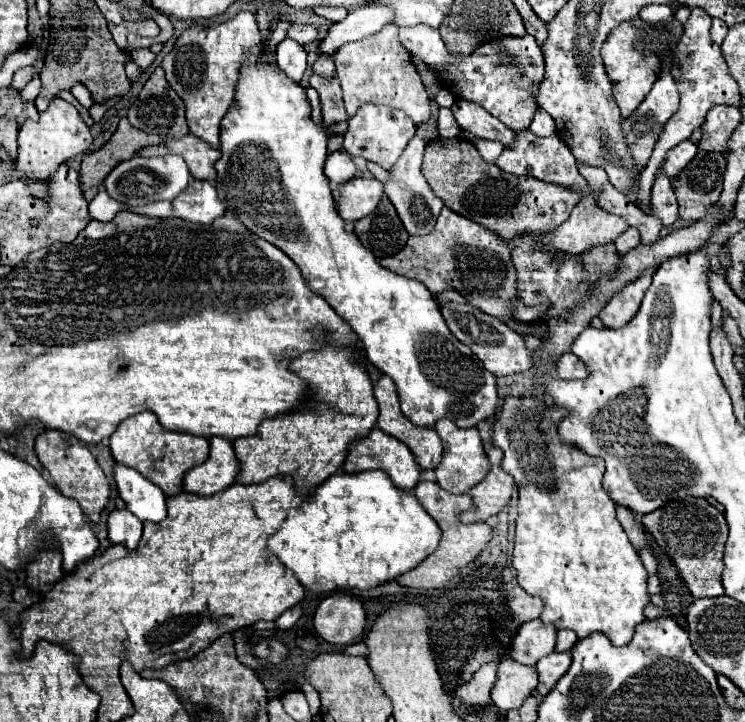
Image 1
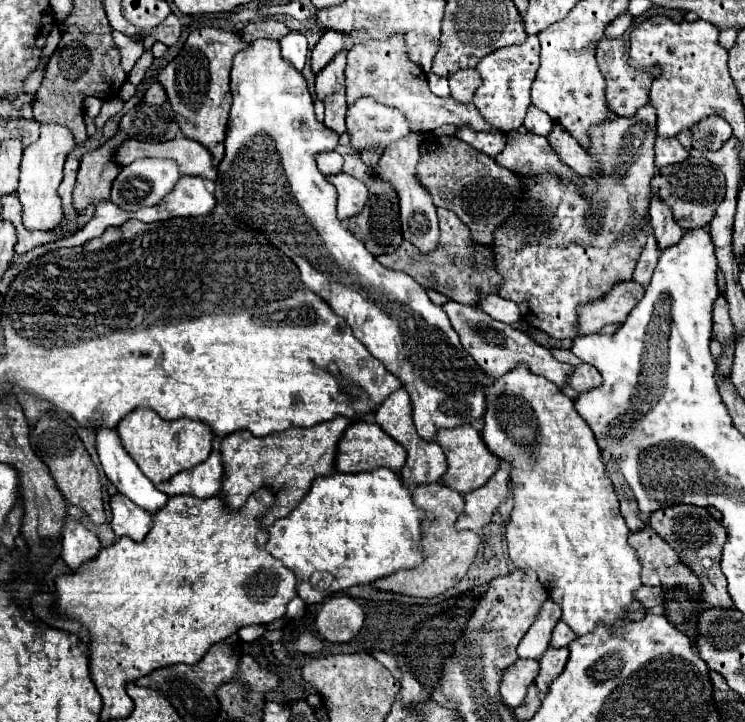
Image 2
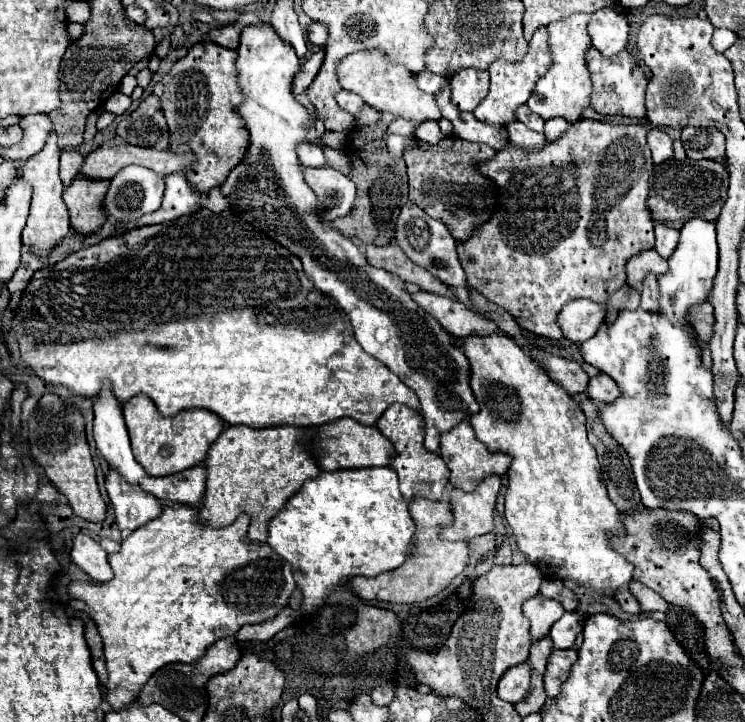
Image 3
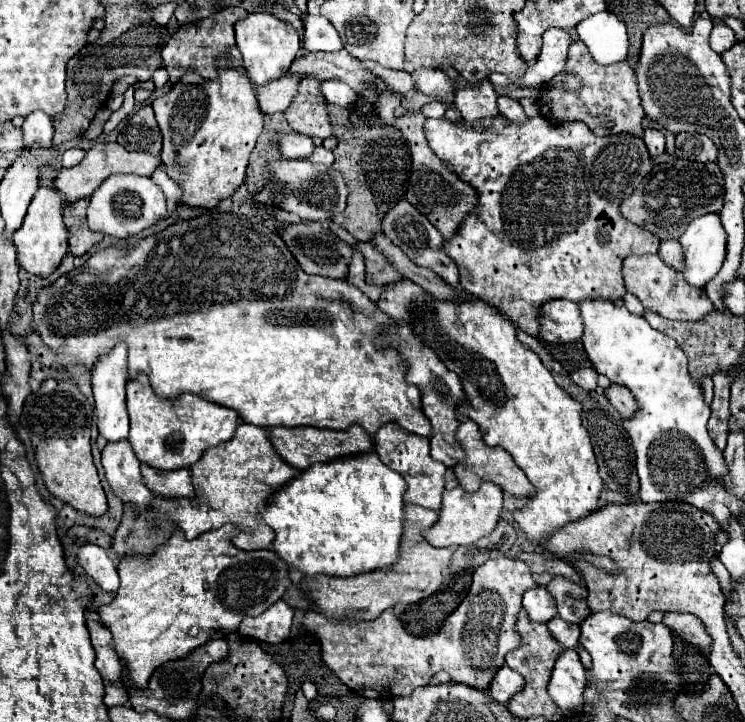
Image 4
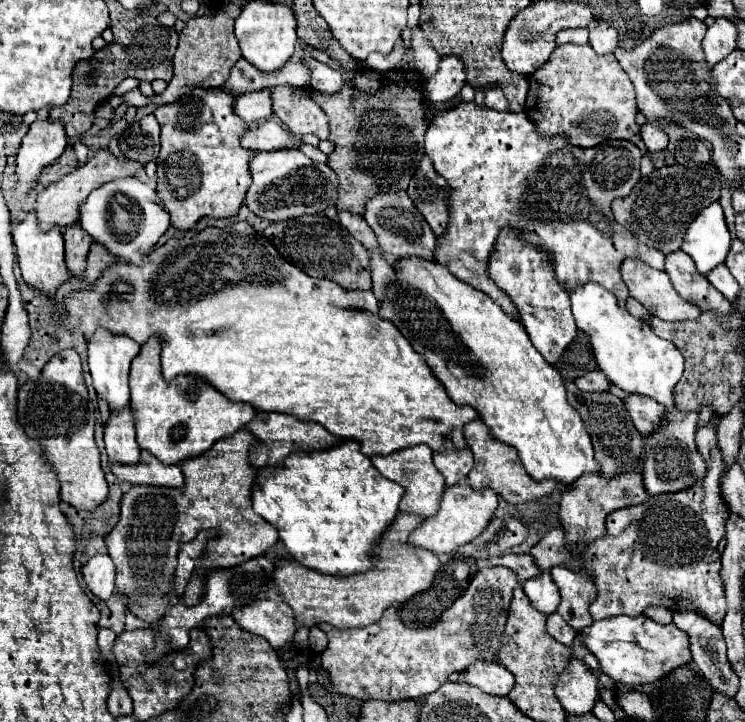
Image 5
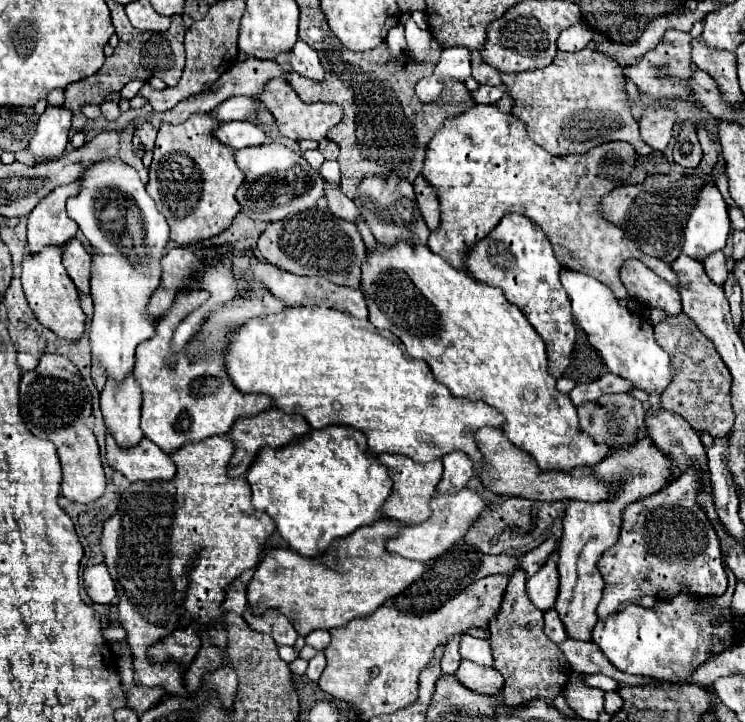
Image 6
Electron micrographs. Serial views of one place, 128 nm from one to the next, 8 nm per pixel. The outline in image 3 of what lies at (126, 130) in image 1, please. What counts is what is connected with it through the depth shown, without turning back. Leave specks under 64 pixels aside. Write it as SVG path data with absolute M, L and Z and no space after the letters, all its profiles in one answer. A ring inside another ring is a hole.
M76 176L72 184L64 190L64 204L70 212L70 224L80 234L96 232L108 212L104 210L104 196L108 192L110 180L92 180L86 176Z

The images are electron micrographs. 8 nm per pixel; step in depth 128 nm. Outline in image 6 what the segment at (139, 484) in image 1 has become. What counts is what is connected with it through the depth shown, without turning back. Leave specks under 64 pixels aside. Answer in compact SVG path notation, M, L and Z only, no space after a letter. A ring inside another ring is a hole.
M118 158L96 162L88 172L84 172L82 190L78 196L70 198L68 216L78 224L88 242L94 248L92 256L92 300L94 300L94 318L90 326L90 348L92 358L98 360L106 378L114 384L122 384L134 366L134 350L138 344L154 336L154 322L146 316L144 308L152 292L158 288L160 280L160 258L168 242L168 224L162 212L158 212L154 200L148 196L144 184L140 182L134 168L124 164Z

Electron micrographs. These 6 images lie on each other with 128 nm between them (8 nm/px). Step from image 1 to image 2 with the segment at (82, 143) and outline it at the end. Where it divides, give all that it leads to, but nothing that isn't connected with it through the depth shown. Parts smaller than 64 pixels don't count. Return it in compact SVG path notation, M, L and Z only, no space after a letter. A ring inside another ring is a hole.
M42 124L40 138L24 148L22 164L20 164L20 186L18 196L24 206L24 226L28 230L52 230L62 222L62 206L56 188L62 182L62 168L66 156L74 150L74 134L68 126L62 124Z

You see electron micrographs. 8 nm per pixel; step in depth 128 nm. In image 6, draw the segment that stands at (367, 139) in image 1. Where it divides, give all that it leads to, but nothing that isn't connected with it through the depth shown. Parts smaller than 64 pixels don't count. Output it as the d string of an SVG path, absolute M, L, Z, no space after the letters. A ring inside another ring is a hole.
M302 40L296 42L296 46L290 52L290 62L292 62L294 72L298 72L300 76L316 80L316 82L324 80L324 68L320 64L320 58L306 42Z

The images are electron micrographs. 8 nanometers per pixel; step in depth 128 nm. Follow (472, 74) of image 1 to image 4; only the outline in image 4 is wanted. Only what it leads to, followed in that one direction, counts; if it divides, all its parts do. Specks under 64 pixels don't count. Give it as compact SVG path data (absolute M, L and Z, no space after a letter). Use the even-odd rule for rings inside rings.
M548 28L542 34L542 48L534 64L528 64L526 72L522 74L520 80L510 78L508 74L490 74L490 82L494 86L514 86L514 88L530 88L530 86L540 86L548 84L556 74L564 70L566 56L568 56L568 46L570 46L570 34L562 28Z

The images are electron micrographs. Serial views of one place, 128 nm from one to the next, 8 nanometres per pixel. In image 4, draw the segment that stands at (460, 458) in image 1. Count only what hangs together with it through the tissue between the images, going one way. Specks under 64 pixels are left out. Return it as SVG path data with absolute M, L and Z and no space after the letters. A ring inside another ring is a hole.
M470 420L462 422L456 430L456 440L460 440L458 444L462 446L462 450L466 452L464 460L458 462L452 470L458 478L458 484L466 490L466 492L474 492L480 488L482 482L494 482L498 484L504 492L510 492L514 496L530 496L532 494L532 484L528 482L528 478L524 476L524 472L516 466L516 462L512 460L512 456L504 450L504 448L490 448L484 444L480 430L476 428L476 424L472 424Z

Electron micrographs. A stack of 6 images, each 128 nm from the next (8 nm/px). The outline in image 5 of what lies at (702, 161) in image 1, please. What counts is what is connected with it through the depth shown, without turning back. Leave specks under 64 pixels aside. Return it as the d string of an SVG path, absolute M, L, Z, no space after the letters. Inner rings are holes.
M714 164L662 166L644 176L626 198L612 202L612 212L618 224L628 228L640 242L662 250L664 254L680 248L690 222L712 202L720 198L720 174Z

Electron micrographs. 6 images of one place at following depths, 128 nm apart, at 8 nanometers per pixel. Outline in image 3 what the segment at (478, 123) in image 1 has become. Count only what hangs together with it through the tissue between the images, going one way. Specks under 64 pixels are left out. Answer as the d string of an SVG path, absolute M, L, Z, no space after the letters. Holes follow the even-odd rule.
M358 50L344 58L338 64L338 78L344 90L358 94L368 106L376 108L378 112L390 112L394 116L412 120L416 126L420 126L426 120L440 120L442 112L438 108L438 102L432 94L426 94L416 84L416 74L406 70L406 66L394 62L388 54L382 50Z

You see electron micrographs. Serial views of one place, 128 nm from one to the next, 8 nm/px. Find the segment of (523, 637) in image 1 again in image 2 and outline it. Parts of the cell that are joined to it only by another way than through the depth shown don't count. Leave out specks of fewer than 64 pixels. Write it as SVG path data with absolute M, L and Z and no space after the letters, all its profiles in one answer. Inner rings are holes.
M546 600L544 608L540 610L540 616L530 626L526 636L520 640L518 656L520 658L538 660L548 650L550 638L552 638L552 630L554 630L558 620L560 620L560 606L554 604L552 600Z

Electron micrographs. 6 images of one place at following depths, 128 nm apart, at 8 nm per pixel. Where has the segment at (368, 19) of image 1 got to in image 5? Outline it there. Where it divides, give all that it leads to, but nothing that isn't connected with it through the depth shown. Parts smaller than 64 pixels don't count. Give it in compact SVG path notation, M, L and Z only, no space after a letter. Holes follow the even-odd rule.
M264 88L264 90L240 94L236 98L236 114L248 120L248 124L268 120L272 116L272 90Z

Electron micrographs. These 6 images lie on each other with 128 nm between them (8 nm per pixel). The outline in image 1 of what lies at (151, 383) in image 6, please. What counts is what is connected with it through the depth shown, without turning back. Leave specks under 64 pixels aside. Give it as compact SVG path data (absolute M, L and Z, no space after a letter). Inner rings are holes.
M140 412L130 418L126 418L116 432L110 436L110 450L112 456L118 464L124 464L128 468L138 470L142 476L146 476L150 482L154 482L166 496L176 496L182 492L182 480L184 474L194 468L204 464L208 458L208 440L202 436L192 436L192 434L178 434L164 430L156 416L152 412Z

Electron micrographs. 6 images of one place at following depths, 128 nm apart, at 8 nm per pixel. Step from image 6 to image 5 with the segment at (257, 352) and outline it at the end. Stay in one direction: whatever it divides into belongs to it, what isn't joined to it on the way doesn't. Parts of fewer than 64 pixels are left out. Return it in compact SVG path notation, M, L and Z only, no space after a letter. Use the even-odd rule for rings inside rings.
M232 220L232 226L228 226L228 228L216 228L216 226L208 226L208 228L206 228L206 230L202 230L202 232L198 232L198 234L194 234L194 236L182 236L182 238L170 238L170 240L168 240L168 242L166 242L166 244L162 244L162 246L158 246L158 248L154 248L154 250L152 250L152 252L150 252L150 254L146 254L146 256L144 256L144 258L142 258L142 264L124 264L124 262L112 262L112 264L108 264L108 266L106 266L106 268L104 268L104 272L106 272L106 274L110 274L110 272L116 272L116 274L114 274L114 276L116 276L116 280L120 280L120 282L126 282L126 284L130 284L130 286L132 286L132 292L126 292L126 294L120 294L120 296L118 296L118 294L112 294L112 280L110 280L110 278L112 278L112 274L110 274L110 276L108 276L108 280L104 280L104 276L102 276L102 278L100 278L100 280L98 280L98 282L96 282L96 284L92 284L92 286L88 286L88 290L90 290L90 294L92 294L92 298L90 298L90 302L88 302L88 308L82 308L82 304L80 304L80 302L82 302L82 298L80 298L80 290L76 290L76 292L72 292L72 294L68 294L68 296L66 296L66 298L64 298L64 314L62 314L62 316L60 316L60 324L62 324L62 326L64 326L64 328L66 328L66 330L72 330L72 332L80 332L80 334L82 334L82 336L84 336L84 338L86 338L86 340L92 340L92 334L94 334L94 332L96 332L96 328L104 328L104 330L108 330L108 332L110 332L110 334L118 334L118 336L130 336L130 338L132 338L132 340L136 340L136 342L138 342L138 344L140 344L140 346L142 346L142 344L144 344L144 340L146 340L146 342L148 342L148 340L150 340L150 338L154 338L154 336L160 336L160 338L162 338L162 340L163 340L163 345L162 345L162 350L161 350L161 354L160 354L160 364L161 364L161 368L162 368L162 376L164 376L164 380L174 380L174 378L176 378L176 376L194 376L194 378L202 378L202 380L206 380L206 382L208 382L208 384L210 384L210 386L214 386L214 388L216 388L216 390L218 390L218 392L220 392L220 394L224 394L224 396L226 396L226 398L228 398L228 400L232 400L232 402L246 402L246 404L250 404L250 406L254 406L254 410L258 410L258 412L280 412L280 414L290 414L290 416L294 416L294 418L298 418L298 420L312 420L312 422L318 422L318 424L322 424L322 426L324 426L324 428L326 428L326 430L328 430L328 432L332 432L332 434L334 434L334 436L340 436L340 438L348 438L348 440L356 440L356 442L360 442L360 446L362 446L362 452L364 452L364 454L366 454L366 456L372 456L372 454L390 454L390 452L394 452L394 450L400 450L400 448L408 448L408 446L418 446L418 444L428 444L428 446L430 446L430 448L432 448L432 450L440 450L440 448L442 448L442 440L444 440L444 436L450 436L450 438L452 438L452 442L454 442L454 444L456 444L456 448L464 448L464 446L466 446L466 442L464 442L464 436L462 436L462 428L464 428L464 424L466 424L466 422L470 422L470 420L474 420L474 418L478 418L478 416L476 416L476 412L474 412L474 410L472 410L472 408L468 408L468 406L456 406L456 404L454 404L454 402L452 402L452 400L450 400L450 398L448 398L448 394L446 394L446 390L444 390L444 388L442 388L442 386L440 386L440 382L438 382L438 380L436 380L436 378L434 378L434 374L432 374L432 370L430 370L430 366L428 366L428 364L426 364L426 360L424 360L424 358L422 358L422 356L420 356L420 354L418 354L418 352L414 352L414 350L412 350L412 346L410 346L410 342L408 342L408 340L406 340L406 338L404 338L404 336L402 336L402 332L400 332L400 330L398 330L398 328L396 328L396 326L394 326L394 324L392 324L392 322L390 322L390 320L384 320L384 318L380 318L380 316L378 316L378 310L380 310L380 304L378 304L378 302L376 302L376 298L374 298L374 294L372 294L372 290L368 290L368 292L360 292L360 290L344 290L344 288L340 288L340 286L338 286L338 284L336 284L336 282L332 282L332 280L328 280L328 278L310 278L310 276L308 276L308 274L304 274L304 272L302 272L302 270L300 270L300 268L296 268L296 266L294 266L294 264L290 264L290 262L288 262L288 260L284 260L284 256L280 256L280 252L278 252L278 250L276 250L276 246L274 246L274 244L272 244L272 242L270 242L270 240L268 240L268 238L266 238L266 236L264 236L264 240L256 240L256 248L252 248L252 232L256 232L256 230L254 230L254 226L252 226L252 224L250 224L250 222L246 222L246 220ZM268 248L272 248L272 252L278 252L278 254L276 254L276 256L264 256L264 252L268 252Z

